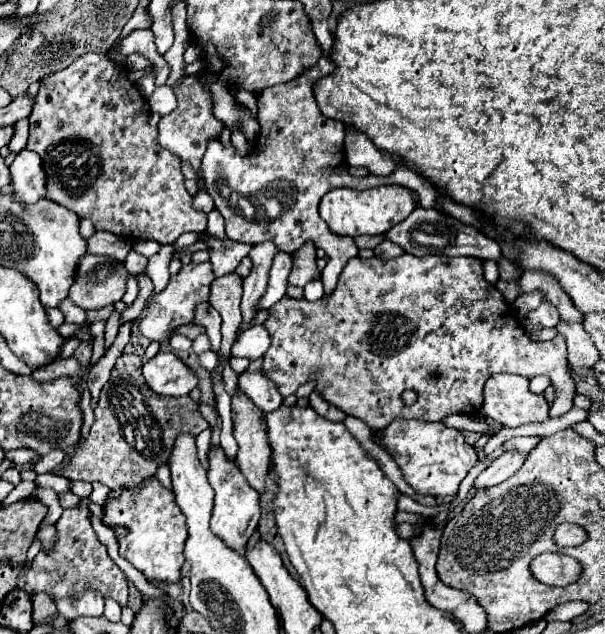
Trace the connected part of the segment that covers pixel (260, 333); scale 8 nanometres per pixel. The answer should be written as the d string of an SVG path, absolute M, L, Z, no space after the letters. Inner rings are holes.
M254 325L246 329L234 347L236 357L248 357L248 359L258 359L262 353L270 347L270 333L264 329L264 325Z

